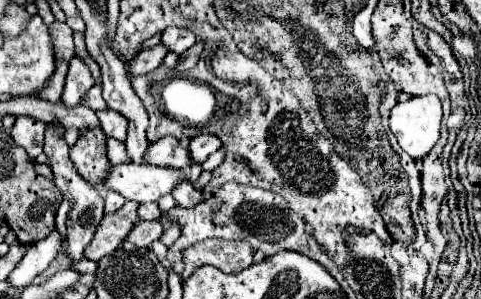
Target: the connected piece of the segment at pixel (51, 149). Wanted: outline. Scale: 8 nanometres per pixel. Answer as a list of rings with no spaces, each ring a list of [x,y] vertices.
[[[52,124],[52,128],[46,130],[46,142],[44,142],[44,154],[48,156],[48,164],[54,172],[54,182],[56,186],[60,188],[60,192],[70,200],[70,212],[68,212],[68,234],[66,234],[66,252],[70,256],[72,262],[78,262],[82,260],[82,252],[84,252],[84,246],[88,246],[88,242],[92,240],[92,234],[96,232],[96,226],[100,224],[102,216],[104,216],[104,198],[102,194],[92,186],[88,184],[80,174],[78,170],[74,168],[70,156],[68,156],[68,144],[60,138],[60,134],[56,134],[56,130],[60,130],[60,124]]]

